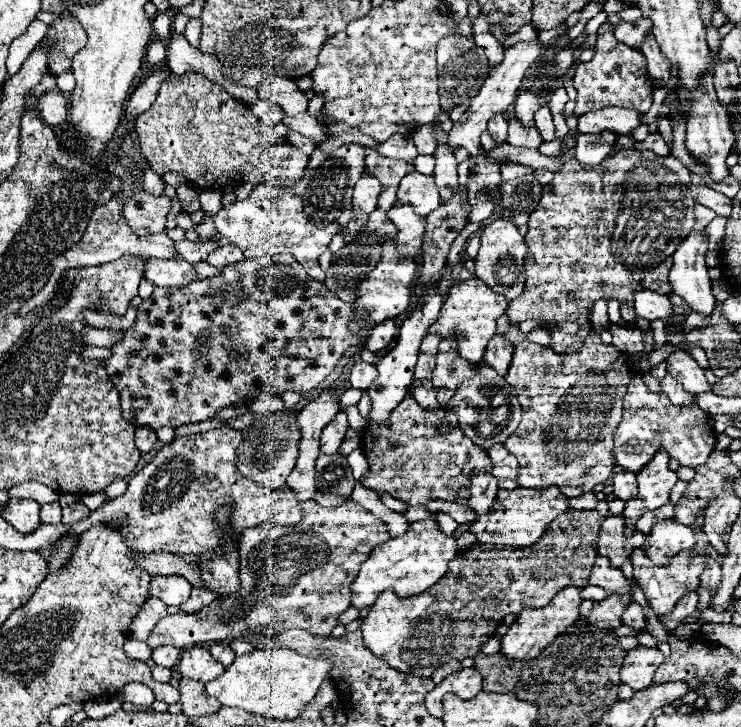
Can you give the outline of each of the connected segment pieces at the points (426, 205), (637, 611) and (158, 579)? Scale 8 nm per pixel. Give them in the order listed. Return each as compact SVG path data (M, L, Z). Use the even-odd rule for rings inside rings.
M415 172L407 174L401 180L397 200L405 202L405 204L413 204L413 208L415 208L415 212L419 212L419 216L429 216L441 204L439 188L437 188L435 180L431 176L423 176L423 174L415 174Z
M635 602L629 604L629 608L623 612L623 624L627 624L629 628L637 628L637 630L645 628L645 614L639 604Z
M153 576L151 580L151 596L161 598L167 606L179 606L186 602L191 594L192 586L181 576Z

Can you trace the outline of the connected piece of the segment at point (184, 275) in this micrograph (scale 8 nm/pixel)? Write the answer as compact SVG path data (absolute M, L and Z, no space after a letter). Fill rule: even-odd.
M149 258L145 280L155 286L185 286L199 278L211 278L221 274L221 268L211 266L209 262L189 264L185 260L157 260Z

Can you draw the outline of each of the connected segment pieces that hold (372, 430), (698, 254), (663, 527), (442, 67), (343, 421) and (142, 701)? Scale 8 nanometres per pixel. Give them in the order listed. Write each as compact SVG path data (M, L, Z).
M411 394L403 398L403 402L389 414L389 418L381 424L369 422L363 430L363 442L361 450L367 456L369 462L369 472L367 476L361 478L361 484L367 488L373 488L375 492L389 492L395 498L403 500L409 506L423 506L427 500L433 498L443 498L443 500L457 500L465 502L469 498L469 484L471 476L477 472L491 472L493 462L489 454L473 444L459 428L457 416L449 408L421 408Z
M691 230L673 254L673 268L669 272L671 290L681 296L693 310L711 314L715 310L715 296L711 292L711 278L707 276L707 230Z
M661 520L651 528L643 550L655 564L667 564L669 556L675 556L694 545L695 538L690 528L673 520Z
M457 34L447 36L447 40L441 40L441 44L437 46L437 76L441 114L451 116L451 110L463 104L465 100L471 100L477 94L477 88L481 88L481 84L485 82L485 76L489 76L489 60L485 56L485 48Z
M339 412L323 430L321 434L321 452L325 454L335 454L339 452L339 446L341 442L345 440L345 434L349 430L349 422L347 422L347 416L345 412Z
M127 684L119 692L119 696L121 696L121 700L137 704L137 706L151 706L153 700L155 700L153 692L147 686L143 686L143 684Z

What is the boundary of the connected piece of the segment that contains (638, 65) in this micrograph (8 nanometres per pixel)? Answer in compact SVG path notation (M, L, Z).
M607 22L597 32L593 58L585 64L577 64L573 84L577 90L577 116L583 116L593 108L605 106L635 108L645 114L653 104L653 88L649 86L645 56L641 56L639 50L617 42L613 36L613 26Z

